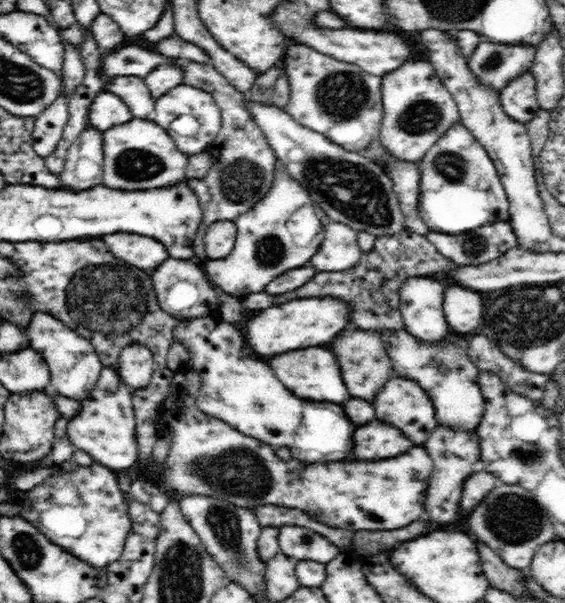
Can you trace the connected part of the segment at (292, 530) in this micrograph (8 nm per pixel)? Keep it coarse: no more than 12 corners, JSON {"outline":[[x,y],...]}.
{"outline":[[281,526],[281,552],[327,563],[342,552],[303,526]]}

